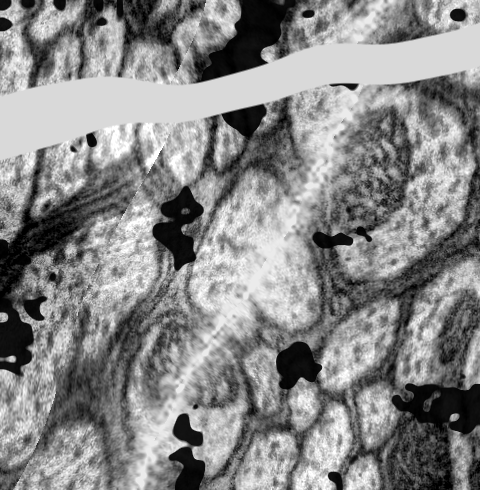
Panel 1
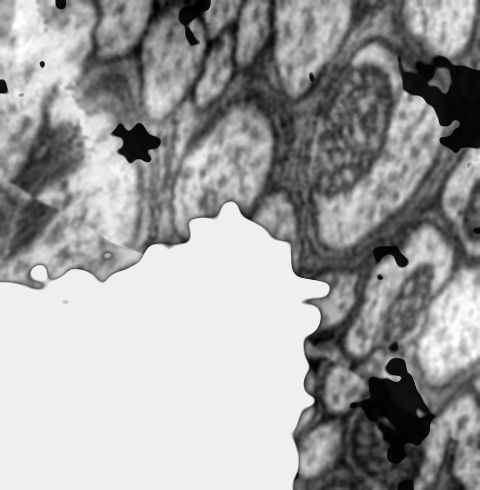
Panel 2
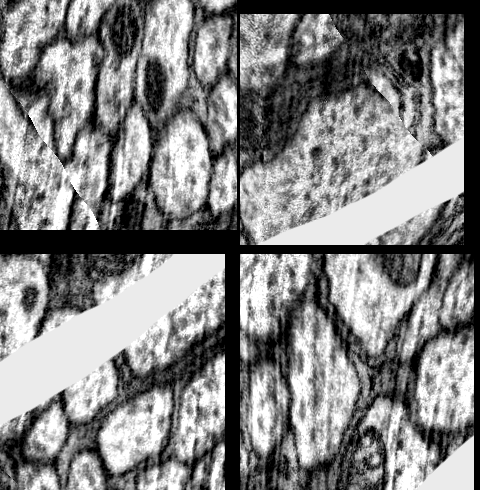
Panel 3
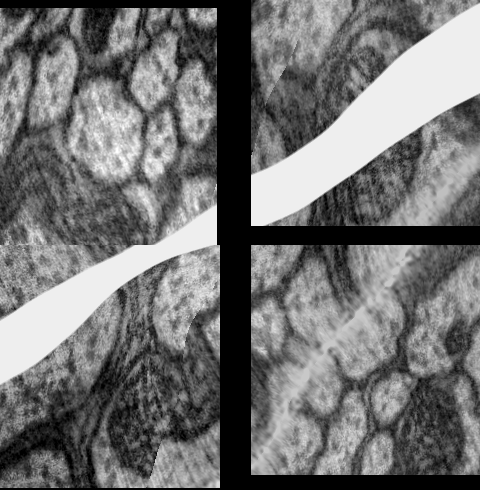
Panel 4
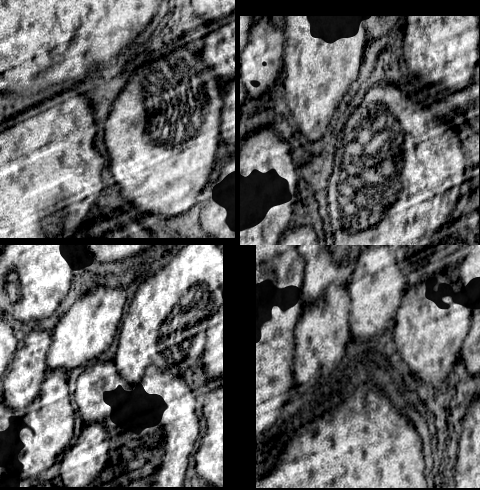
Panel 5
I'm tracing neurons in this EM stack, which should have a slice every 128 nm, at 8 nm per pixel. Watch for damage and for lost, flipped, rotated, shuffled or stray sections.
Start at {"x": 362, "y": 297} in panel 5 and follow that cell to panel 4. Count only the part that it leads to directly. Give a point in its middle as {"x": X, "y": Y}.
{"x": 59, "y": 63}

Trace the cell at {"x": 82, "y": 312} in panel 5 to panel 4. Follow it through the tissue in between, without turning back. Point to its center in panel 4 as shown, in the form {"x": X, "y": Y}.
{"x": 374, "y": 341}

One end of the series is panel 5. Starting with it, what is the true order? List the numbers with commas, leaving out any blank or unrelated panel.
5, 2, 1, 4, 3

